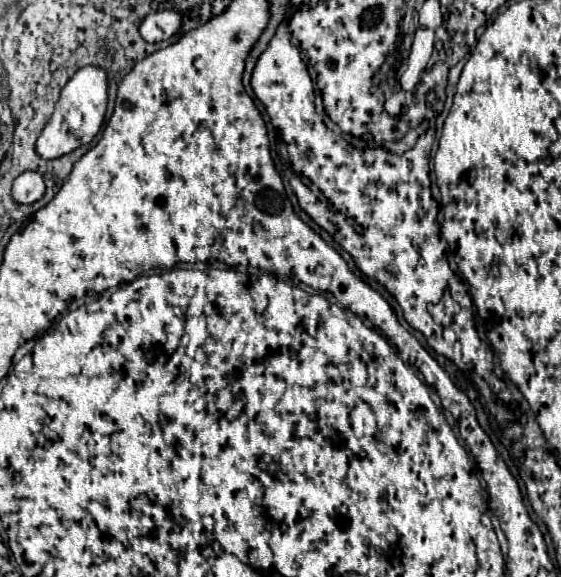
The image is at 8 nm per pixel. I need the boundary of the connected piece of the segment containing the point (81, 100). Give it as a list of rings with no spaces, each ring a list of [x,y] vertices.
[[[82,67],[76,71],[76,75],[66,83],[66,87],[60,93],[60,99],[56,103],[54,115],[46,123],[42,135],[36,141],[36,153],[42,159],[58,159],[74,149],[88,145],[98,129],[104,123],[104,113],[106,113],[106,97],[108,97],[108,83],[106,83],[106,73],[100,67]]]

